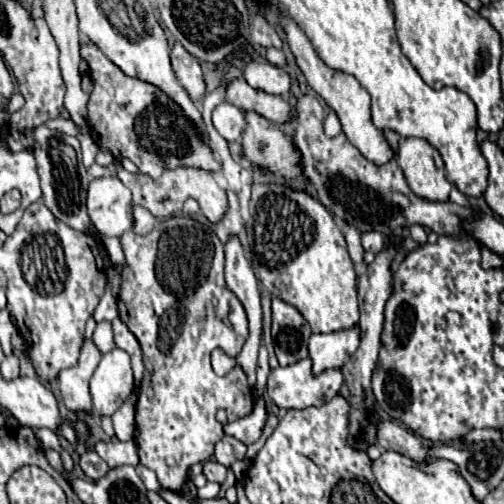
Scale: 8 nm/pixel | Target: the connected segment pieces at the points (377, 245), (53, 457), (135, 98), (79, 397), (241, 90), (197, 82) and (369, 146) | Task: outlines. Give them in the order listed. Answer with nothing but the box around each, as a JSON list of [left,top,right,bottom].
[[362,231,386,255],[44,449,72,481],[80,43,222,179],[58,341,102,413],[226,77,290,123],[170,43,204,103],[280,13,392,163]]

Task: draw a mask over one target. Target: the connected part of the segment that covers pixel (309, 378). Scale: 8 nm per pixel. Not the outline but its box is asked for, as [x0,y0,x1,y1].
[268,359,342,409]

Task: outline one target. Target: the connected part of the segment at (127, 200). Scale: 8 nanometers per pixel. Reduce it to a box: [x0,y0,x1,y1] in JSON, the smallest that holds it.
[88,177,134,237]

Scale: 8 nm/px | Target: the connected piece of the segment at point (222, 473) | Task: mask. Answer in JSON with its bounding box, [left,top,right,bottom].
[204,461,226,485]

